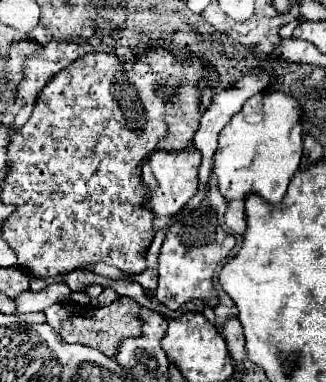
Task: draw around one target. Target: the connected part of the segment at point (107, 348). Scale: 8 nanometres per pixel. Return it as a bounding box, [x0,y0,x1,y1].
[44,297,142,357]

